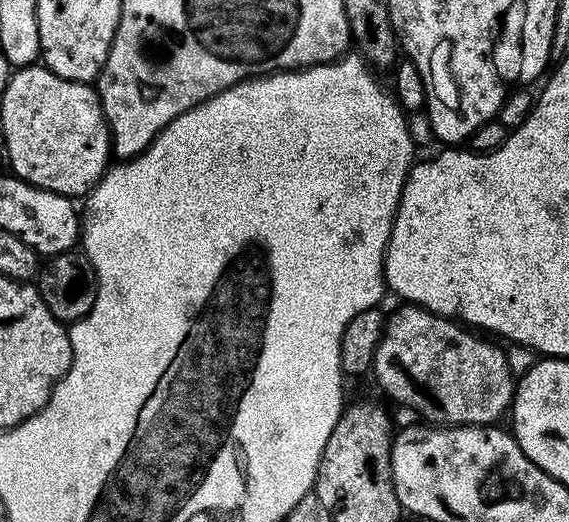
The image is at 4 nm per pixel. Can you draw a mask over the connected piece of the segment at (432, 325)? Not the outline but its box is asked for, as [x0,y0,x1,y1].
[370,306,517,426]

